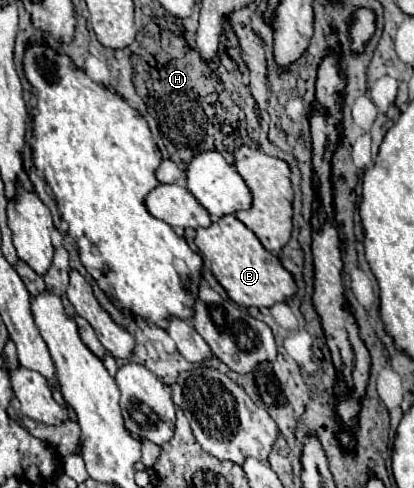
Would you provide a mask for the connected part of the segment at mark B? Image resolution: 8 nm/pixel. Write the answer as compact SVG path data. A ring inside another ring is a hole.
M224 216L218 222L212 222L212 226L208 228L198 228L194 242L200 252L212 262L214 276L238 306L270 308L276 302L286 302L298 292L292 274L282 266L280 258L270 254L260 244L256 234L246 228L236 216Z

